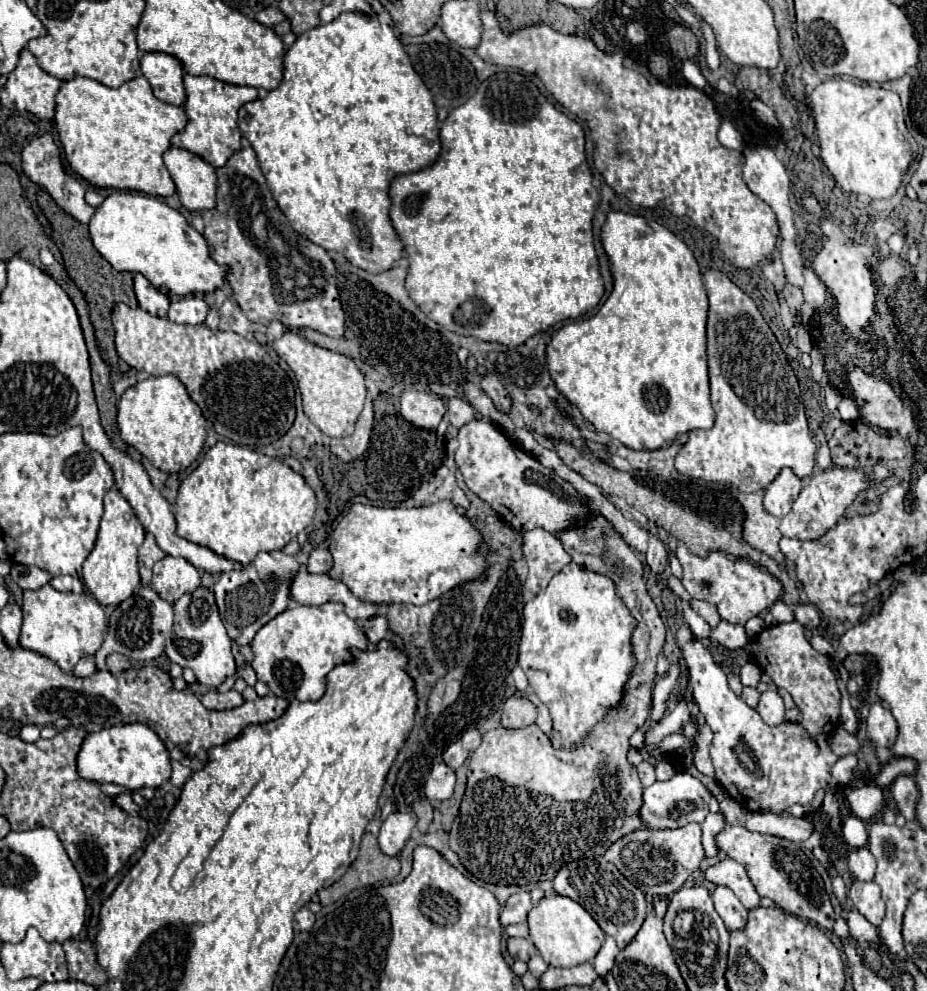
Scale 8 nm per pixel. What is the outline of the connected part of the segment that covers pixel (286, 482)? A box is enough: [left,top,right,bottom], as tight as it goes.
[175,443,315,565]

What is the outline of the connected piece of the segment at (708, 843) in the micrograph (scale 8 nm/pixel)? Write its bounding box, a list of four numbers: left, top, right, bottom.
[703,813,725,857]

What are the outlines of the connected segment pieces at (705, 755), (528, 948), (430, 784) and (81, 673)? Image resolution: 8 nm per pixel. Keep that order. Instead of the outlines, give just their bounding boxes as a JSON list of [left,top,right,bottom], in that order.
[[693,725,715,778],[507,937,537,961],[425,761,455,801],[73,657,95,679]]

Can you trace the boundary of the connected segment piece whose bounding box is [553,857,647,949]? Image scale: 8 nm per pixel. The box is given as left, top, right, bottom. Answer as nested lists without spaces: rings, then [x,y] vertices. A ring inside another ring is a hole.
[[[603,857],[579,859],[575,863],[567,863],[567,867],[561,867],[557,871],[553,879],[553,889],[559,895],[577,901],[599,923],[599,927],[617,941],[621,949],[637,935],[647,915],[645,895],[635,885],[631,885],[613,863],[605,861]]]

